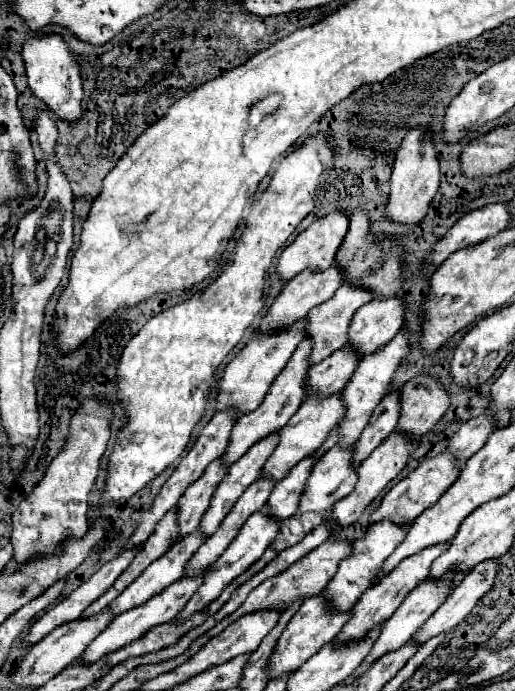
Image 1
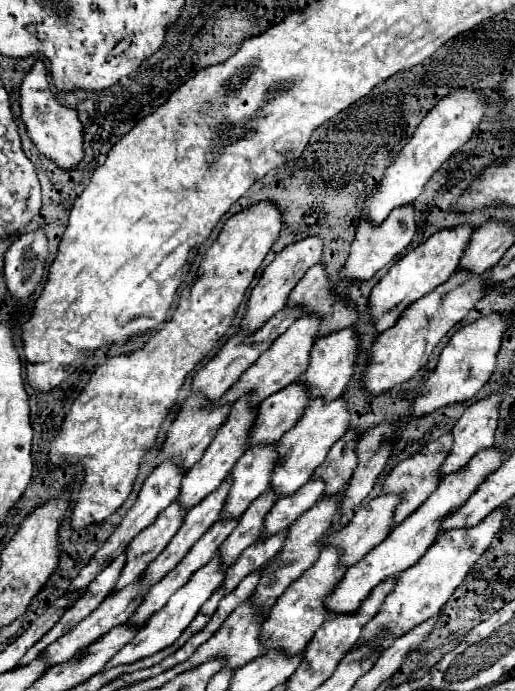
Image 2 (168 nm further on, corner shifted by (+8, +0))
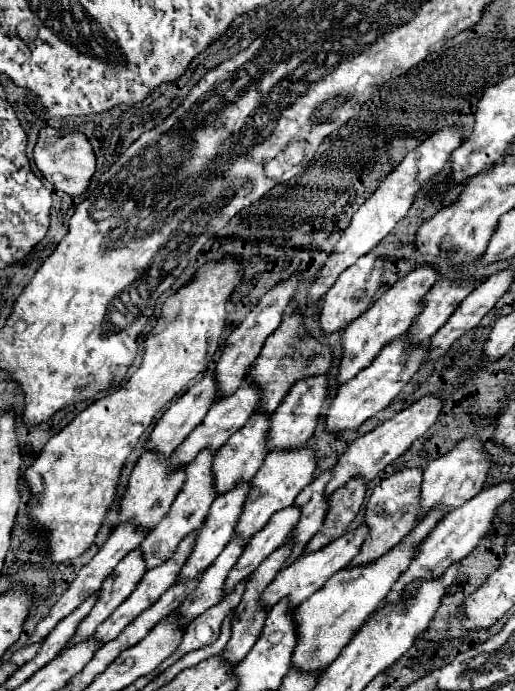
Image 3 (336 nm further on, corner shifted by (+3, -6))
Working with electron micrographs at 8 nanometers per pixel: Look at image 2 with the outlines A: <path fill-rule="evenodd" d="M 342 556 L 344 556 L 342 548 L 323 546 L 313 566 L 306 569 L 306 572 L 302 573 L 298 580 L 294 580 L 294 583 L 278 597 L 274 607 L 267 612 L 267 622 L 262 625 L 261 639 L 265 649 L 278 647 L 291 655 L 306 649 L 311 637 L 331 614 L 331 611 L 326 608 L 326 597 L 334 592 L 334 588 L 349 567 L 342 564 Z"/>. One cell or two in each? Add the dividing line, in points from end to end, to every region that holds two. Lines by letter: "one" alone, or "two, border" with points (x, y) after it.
A: one

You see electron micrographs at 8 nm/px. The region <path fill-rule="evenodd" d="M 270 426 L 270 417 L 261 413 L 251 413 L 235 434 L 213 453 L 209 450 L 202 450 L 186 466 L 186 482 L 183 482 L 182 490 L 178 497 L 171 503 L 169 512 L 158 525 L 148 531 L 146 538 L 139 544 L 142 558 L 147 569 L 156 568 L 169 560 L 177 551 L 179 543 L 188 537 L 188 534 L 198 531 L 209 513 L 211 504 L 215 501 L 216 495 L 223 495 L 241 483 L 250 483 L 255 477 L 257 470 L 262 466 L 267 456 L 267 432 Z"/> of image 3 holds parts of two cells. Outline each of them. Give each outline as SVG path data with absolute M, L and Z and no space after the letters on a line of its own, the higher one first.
M251 413L247 423L244 423L243 427L231 435L227 442L219 448L218 452L214 453L211 470L216 495L223 495L229 490L233 490L238 484L250 483L255 477L268 453L266 442L269 426L270 417L261 413Z
M202 450L186 466L186 482L183 482L182 490L178 492L178 497L171 503L169 512L158 525L148 531L146 538L139 544L142 558L147 569L156 568L169 560L177 551L179 543L188 537L188 534L198 531L209 513L211 504L215 501L216 490L214 478L212 477L212 461L214 453L209 450Z

